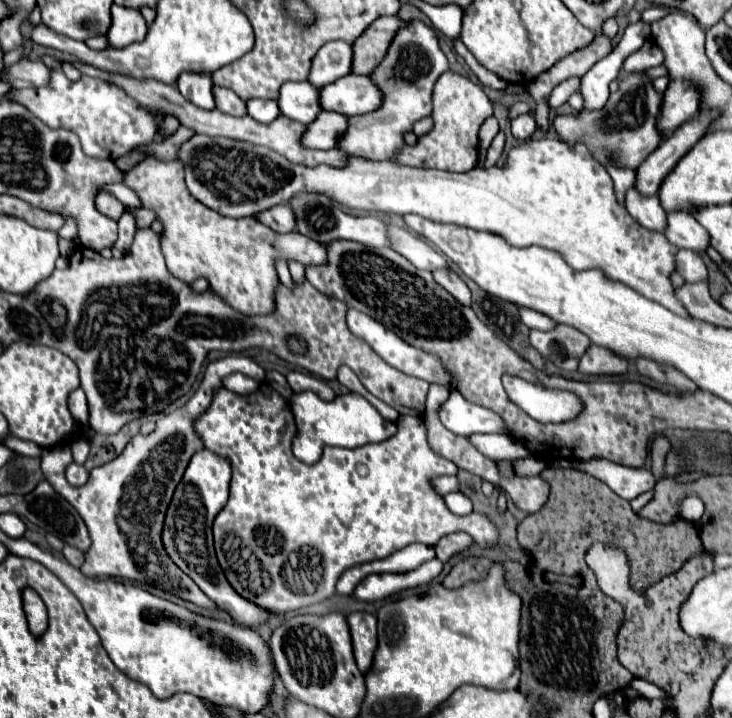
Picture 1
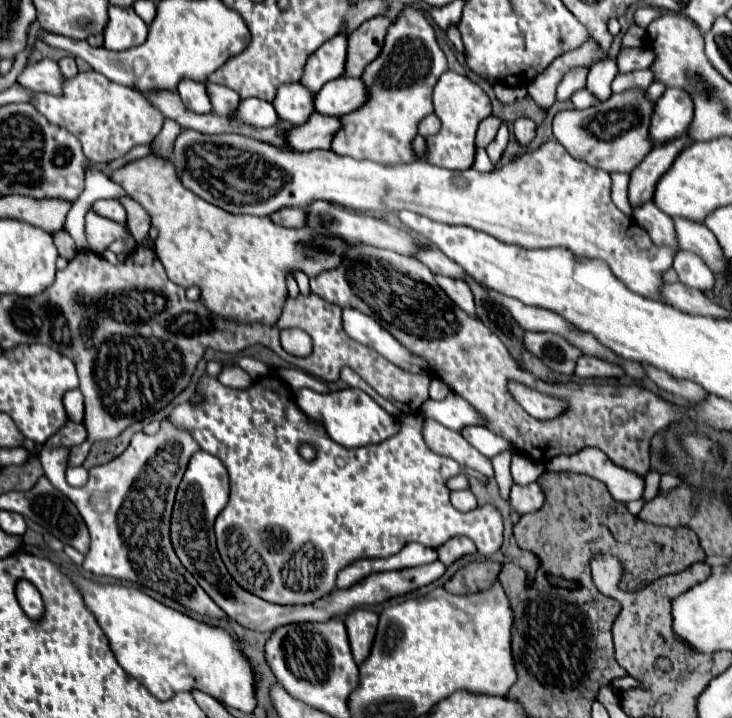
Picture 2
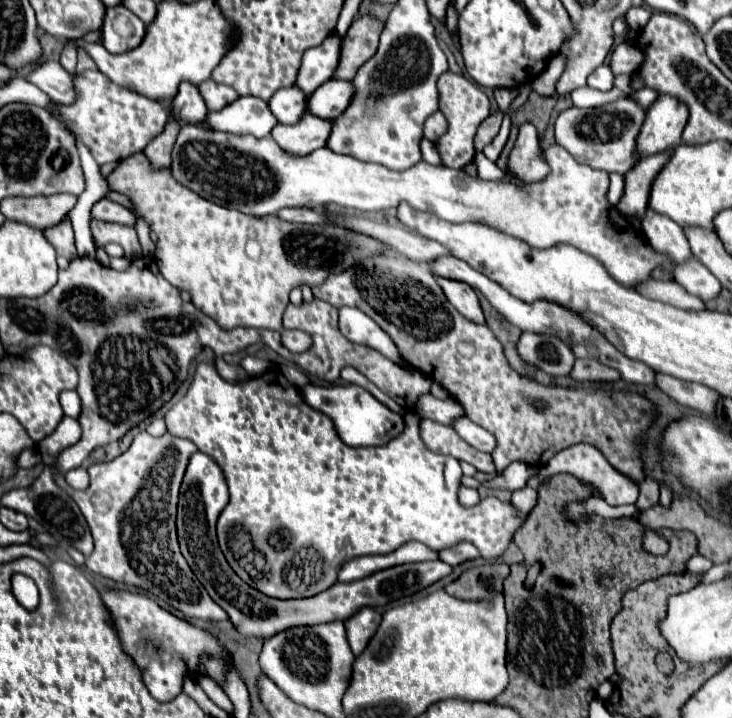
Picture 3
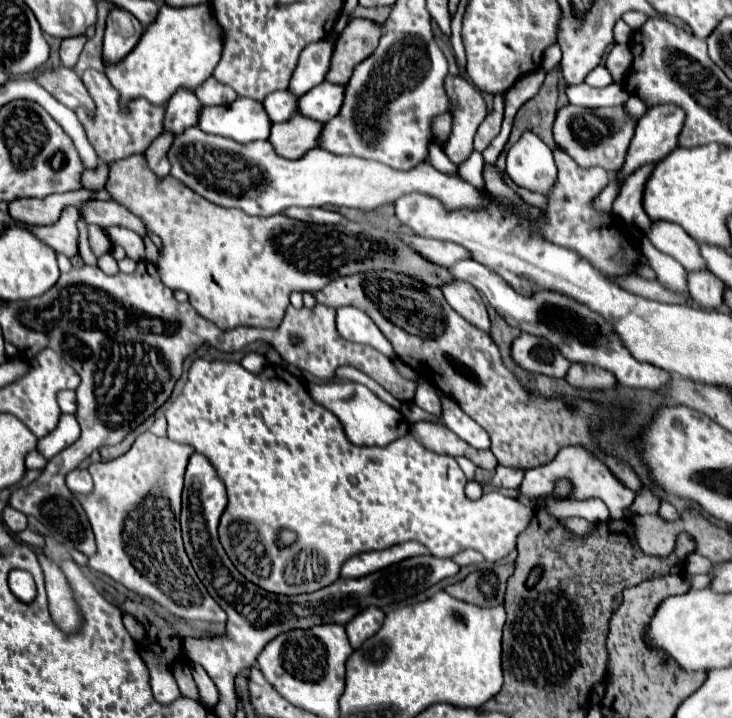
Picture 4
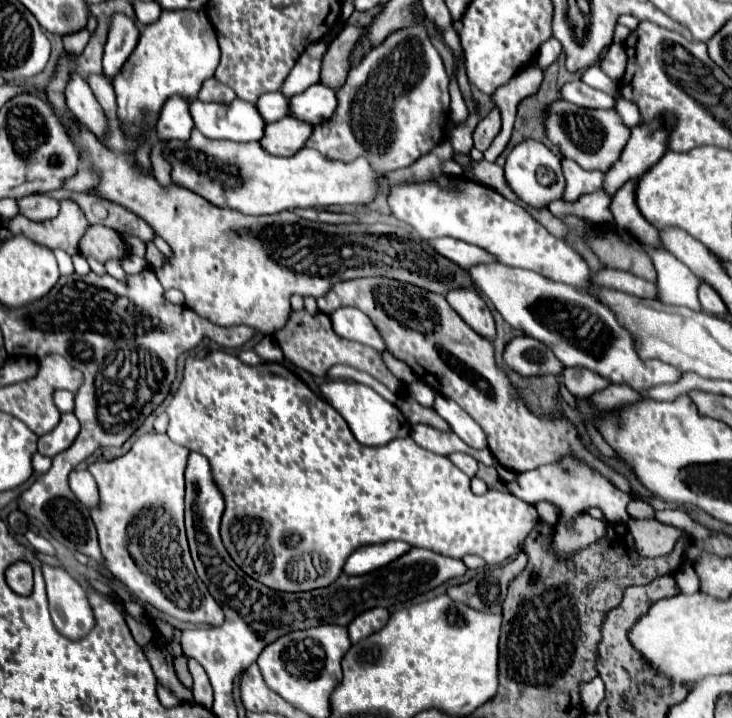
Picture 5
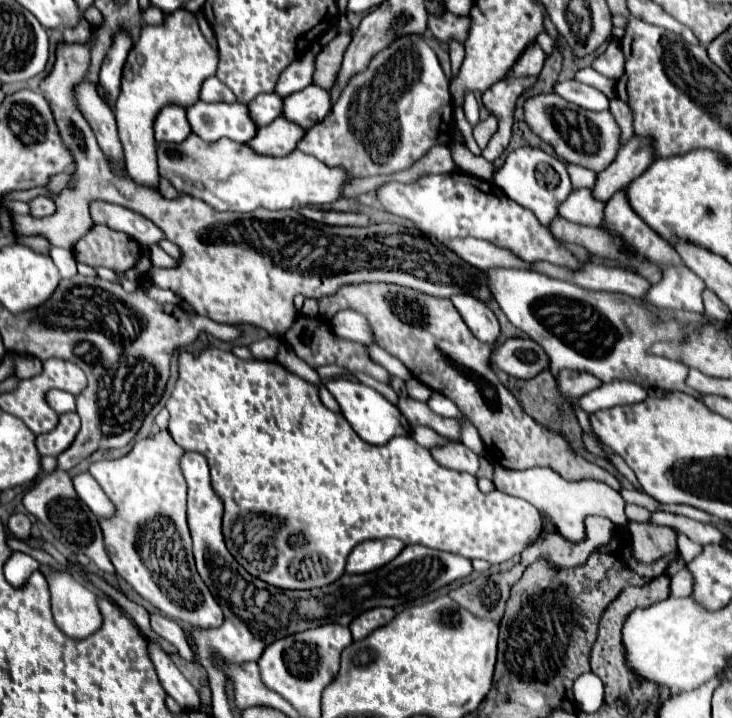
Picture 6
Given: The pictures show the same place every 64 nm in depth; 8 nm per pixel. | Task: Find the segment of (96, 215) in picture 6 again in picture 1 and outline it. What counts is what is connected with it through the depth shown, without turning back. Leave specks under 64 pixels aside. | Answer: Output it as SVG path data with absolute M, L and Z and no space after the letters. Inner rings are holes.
M100 190L98 192L98 196L96 196L96 208L104 216L108 216L112 220L118 220L122 216L122 212L124 212L124 206L120 204L120 200L116 200L108 190Z

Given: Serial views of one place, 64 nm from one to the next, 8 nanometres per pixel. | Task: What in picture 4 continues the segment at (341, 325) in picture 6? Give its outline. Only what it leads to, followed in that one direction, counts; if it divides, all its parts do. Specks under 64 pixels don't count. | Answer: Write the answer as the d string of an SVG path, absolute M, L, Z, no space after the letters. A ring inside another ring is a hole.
M344 306L338 308L336 314L336 326L340 336L344 336L350 342L358 342L358 344L368 344L376 350L380 350L384 356L388 356L390 360L396 360L394 348L388 342L388 338L380 332L380 328L370 320L368 314L364 314L362 310L354 308L354 306Z

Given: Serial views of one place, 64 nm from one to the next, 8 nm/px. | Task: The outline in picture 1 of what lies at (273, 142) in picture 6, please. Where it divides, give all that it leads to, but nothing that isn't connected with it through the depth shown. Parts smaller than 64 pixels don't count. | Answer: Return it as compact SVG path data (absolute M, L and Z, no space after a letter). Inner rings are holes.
M320 112L320 116L308 126L304 134L304 146L330 150L336 148L344 132L348 130L348 116L338 112Z

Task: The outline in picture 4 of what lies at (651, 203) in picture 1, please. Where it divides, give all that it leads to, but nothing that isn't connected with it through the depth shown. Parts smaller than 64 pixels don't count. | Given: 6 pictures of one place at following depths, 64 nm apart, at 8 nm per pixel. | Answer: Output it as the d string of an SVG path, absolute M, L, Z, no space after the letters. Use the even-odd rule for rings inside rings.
M656 220L652 222L646 236L654 248L676 258L686 270L692 272L706 268L706 264L700 260L700 252L696 252L696 240L690 238L682 226L666 220Z

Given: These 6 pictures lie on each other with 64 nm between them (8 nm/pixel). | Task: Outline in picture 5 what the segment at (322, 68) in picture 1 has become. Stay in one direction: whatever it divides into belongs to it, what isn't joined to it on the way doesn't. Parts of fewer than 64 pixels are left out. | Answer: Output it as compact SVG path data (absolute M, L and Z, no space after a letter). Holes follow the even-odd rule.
M318 40L310 44L310 50L304 50L292 72L288 74L288 80L284 82L284 96L292 98L296 94L302 94L306 88L320 82L320 68L324 52L328 50L328 40Z

